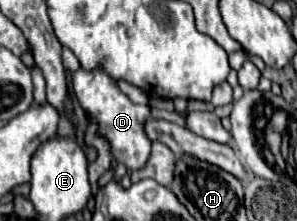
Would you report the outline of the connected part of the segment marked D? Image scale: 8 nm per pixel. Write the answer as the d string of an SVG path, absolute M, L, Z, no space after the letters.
M80 68L78 72L72 74L72 86L74 86L78 104L90 116L90 120L98 124L98 134L110 142L112 158L118 164L124 164L128 170L144 168L150 158L150 148L152 148L152 140L144 134L144 126L152 118L150 106L138 106L130 102L130 98L120 92L116 80L102 70L82 70Z

